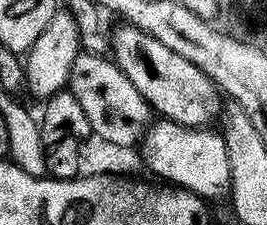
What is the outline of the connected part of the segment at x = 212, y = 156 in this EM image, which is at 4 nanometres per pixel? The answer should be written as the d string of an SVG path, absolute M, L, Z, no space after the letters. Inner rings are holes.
M165 118L151 123L140 144L143 165L151 168L159 181L195 192L207 201L213 202L217 196L225 197L230 190L228 146L221 131L210 131L214 130L209 127L189 128Z

